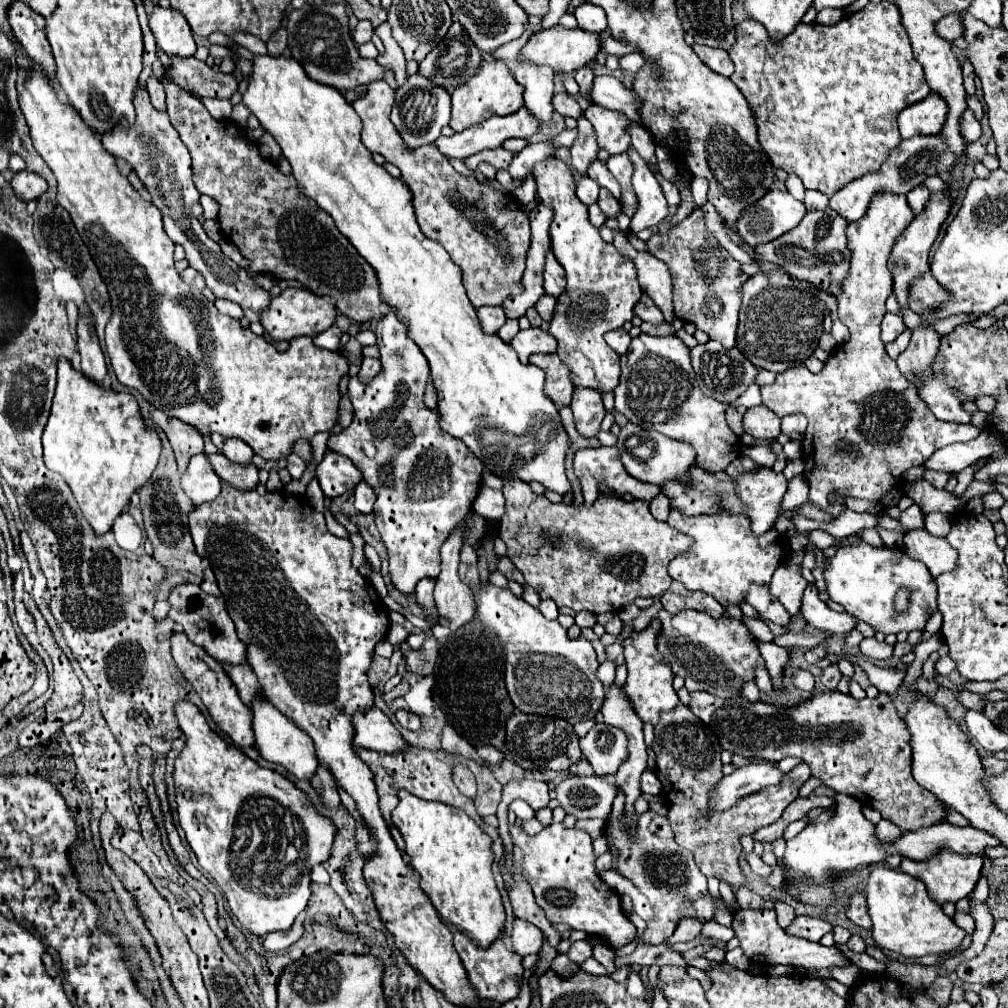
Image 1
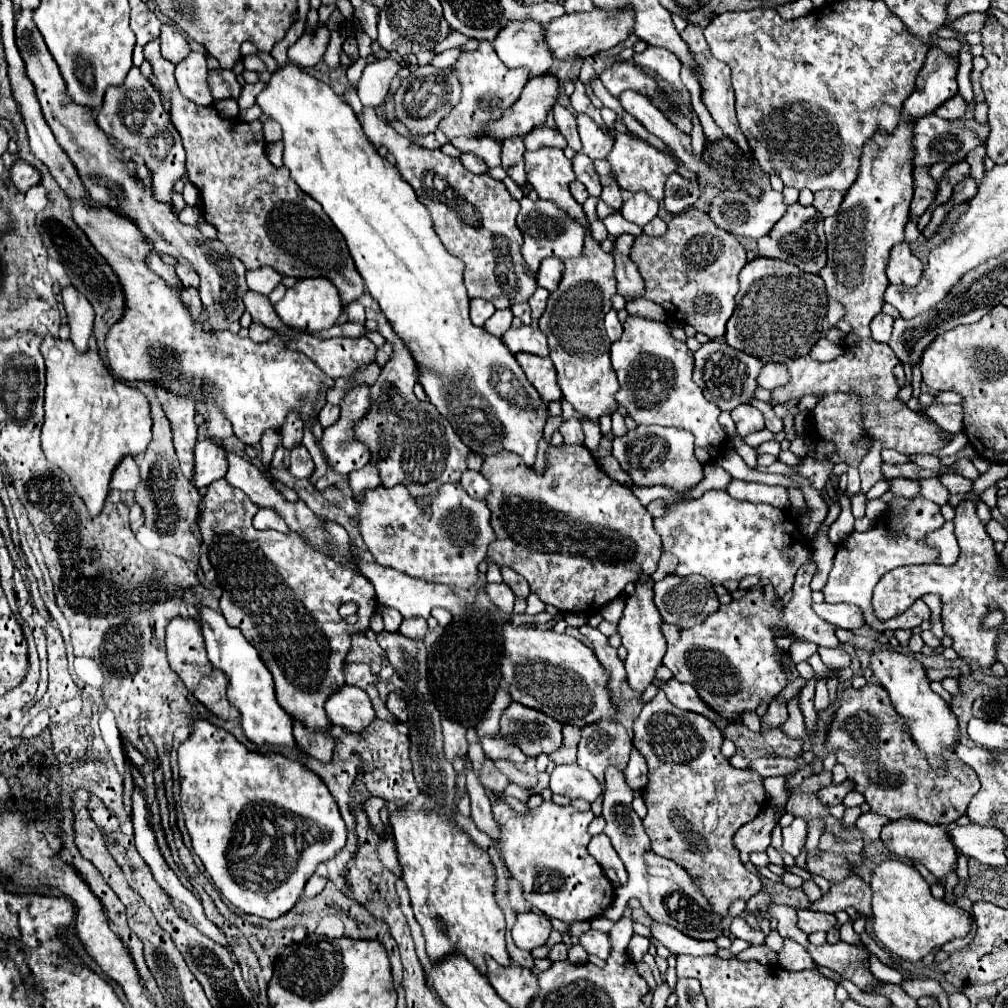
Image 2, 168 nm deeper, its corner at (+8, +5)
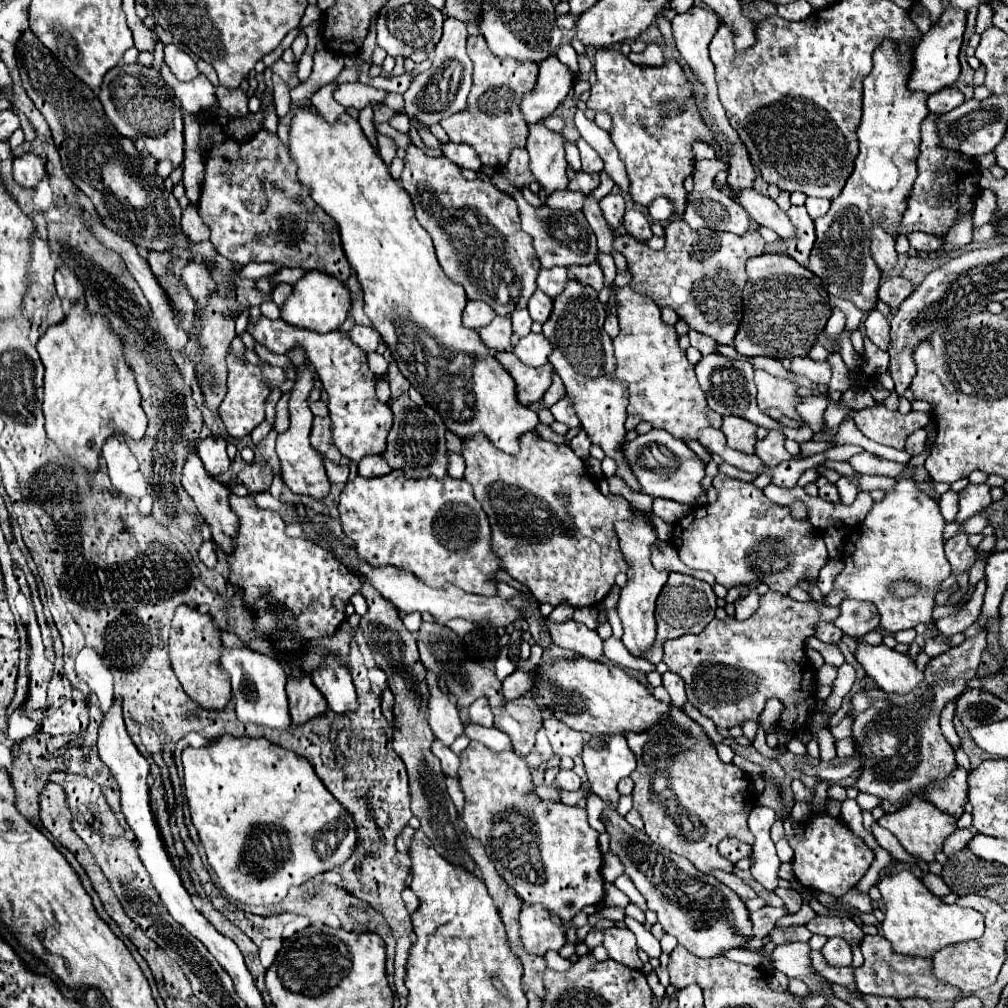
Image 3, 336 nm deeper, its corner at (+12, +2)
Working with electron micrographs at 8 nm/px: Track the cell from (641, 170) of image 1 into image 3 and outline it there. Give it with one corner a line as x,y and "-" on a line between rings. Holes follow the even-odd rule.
636,208
626,210
626,214
624,214
624,228
626,228
628,234
632,234
640,242
644,242
644,240
648,240
652,236
646,216
640,210
636,210

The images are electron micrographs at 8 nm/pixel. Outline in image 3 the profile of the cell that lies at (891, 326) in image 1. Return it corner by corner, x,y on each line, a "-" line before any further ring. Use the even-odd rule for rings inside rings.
876,308
866,316
864,320
864,328
866,328
866,336
880,348
880,350
888,350
890,344
890,326
886,316
882,316

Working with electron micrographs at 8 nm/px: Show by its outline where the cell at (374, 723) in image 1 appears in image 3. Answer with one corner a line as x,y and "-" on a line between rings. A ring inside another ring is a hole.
332,658
320,670
312,672
312,682
326,698
328,708
336,714
354,712
358,708
358,696
350,670
340,660

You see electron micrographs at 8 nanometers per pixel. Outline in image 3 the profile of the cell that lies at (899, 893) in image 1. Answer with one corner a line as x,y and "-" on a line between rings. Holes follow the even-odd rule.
910,870
888,874
880,878
876,886
886,902
886,918
882,922
882,932
896,954
930,958
936,950
942,950
944,946
980,938
980,934
984,932
984,916
980,912
972,908
962,908
958,904
948,906
940,902
940,898
928,892
922,880
916,878

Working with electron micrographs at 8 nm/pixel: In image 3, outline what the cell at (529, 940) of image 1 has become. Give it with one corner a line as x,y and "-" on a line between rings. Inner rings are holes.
526,906
520,914
520,942
530,954
542,956
548,950
560,950
566,936
542,906

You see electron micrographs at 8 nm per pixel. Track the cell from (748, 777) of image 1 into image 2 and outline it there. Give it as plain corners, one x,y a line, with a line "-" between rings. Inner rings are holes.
768,757
768,759
752,759
750,769
758,771
762,777
772,775
790,775
798,767
796,759
782,759
782,757

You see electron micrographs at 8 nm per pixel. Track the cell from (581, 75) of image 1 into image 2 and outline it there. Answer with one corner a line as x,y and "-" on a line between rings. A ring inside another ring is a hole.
576,81
576,91
572,93
570,101
572,101
572,107
574,107
574,111
576,111
576,113
584,113
584,115
592,117
592,121
594,121
594,123
600,123
600,127
604,127
604,131
608,131
608,133
610,133
610,129
606,127
604,119
600,117
600,109
592,105
592,101
590,101
590,97
588,97
588,93
586,93
586,89
584,89
584,83
582,83
582,81

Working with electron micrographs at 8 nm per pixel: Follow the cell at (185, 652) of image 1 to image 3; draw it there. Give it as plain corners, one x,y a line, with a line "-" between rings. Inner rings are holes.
178,606
172,618
170,638
168,638
168,656
172,670
182,684
184,692
206,710
224,710
232,698
228,676
220,674
216,666
216,650
220,650
220,632
212,622
210,614
202,614
196,608

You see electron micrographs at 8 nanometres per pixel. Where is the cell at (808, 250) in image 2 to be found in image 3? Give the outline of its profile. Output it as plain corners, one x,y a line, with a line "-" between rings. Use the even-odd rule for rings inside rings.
790,206
786,212
790,222
796,226
796,234
792,238
784,238
784,254
794,258
800,266
808,266
808,258
814,246
814,222
806,212
806,206

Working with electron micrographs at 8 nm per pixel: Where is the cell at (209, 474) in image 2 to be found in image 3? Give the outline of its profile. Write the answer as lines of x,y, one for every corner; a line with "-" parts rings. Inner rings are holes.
206,436
198,442
198,456
202,458
204,468
210,476
218,476
218,474
226,472
230,466
224,442
226,440
214,438
214,436

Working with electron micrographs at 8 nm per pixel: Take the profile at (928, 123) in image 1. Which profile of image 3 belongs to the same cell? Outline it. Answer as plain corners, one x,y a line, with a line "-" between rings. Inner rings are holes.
944,10
942,18
922,36
918,42
914,54
912,54
912,72
908,76
908,90
910,92
924,92
924,94
936,94
942,88
956,86
956,80
960,76
960,46
962,46
962,34
966,26
966,14
948,14

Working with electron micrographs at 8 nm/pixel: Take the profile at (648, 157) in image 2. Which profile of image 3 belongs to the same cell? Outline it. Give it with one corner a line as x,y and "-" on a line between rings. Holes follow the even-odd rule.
604,48
604,50
596,52
594,70
596,70
598,82
590,88
590,98
586,104
592,110
604,110
612,116
610,136
612,136
612,142
618,148
620,158
628,172
628,180
630,180
628,194
632,196
632,200
636,204
642,204
642,206
650,206
652,200
658,196
668,196
676,204
678,214
682,214
684,202
686,202
686,190
684,190
682,182
688,174
692,174
692,162
694,162
694,154
690,148
692,142
702,140
702,142
710,144
718,156
722,156
724,152
720,150
718,144
714,144
714,136
712,136
710,128
702,122
702,118
698,114
698,106
692,96
692,88
686,82
686,76
684,76
680,64
676,60
670,60
668,64
664,64
660,68
636,66
624,54
620,54
620,50

